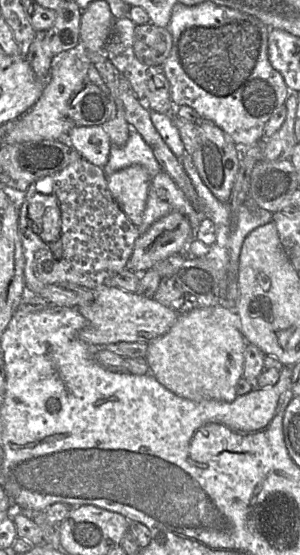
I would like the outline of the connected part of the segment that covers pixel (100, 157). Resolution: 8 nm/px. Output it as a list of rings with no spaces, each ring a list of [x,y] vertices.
[[[75,126],[67,142],[92,165],[103,168],[107,164],[112,143],[102,126]]]

